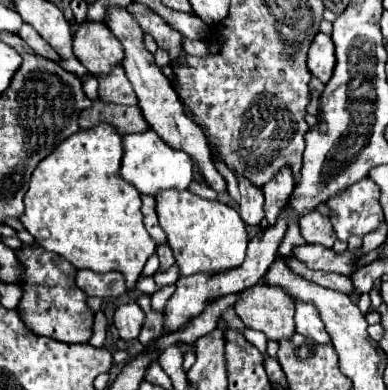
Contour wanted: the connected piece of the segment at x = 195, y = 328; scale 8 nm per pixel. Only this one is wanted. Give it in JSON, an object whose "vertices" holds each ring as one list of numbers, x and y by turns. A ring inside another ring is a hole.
{"vertices":[[242,292,230,294,219,298,213,304,206,307,205,311,197,318,194,318,184,331,176,331,174,333,166,334,160,337,156,346,165,350,170,345,181,341,186,344,193,344,201,336,212,332,216,327,219,317,222,315,226,307,233,305,240,299]]}

